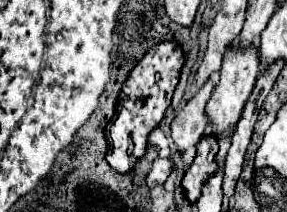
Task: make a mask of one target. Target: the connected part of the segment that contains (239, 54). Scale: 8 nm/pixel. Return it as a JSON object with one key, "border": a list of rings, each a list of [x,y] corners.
{"border":[[[230,44],[226,48],[226,54],[224,54],[224,62],[222,62],[222,70],[220,70],[220,82],[218,86],[214,88],[208,104],[206,104],[206,114],[210,118],[210,126],[212,126],[212,134],[222,138],[224,132],[234,126],[238,122],[238,116],[254,88],[254,82],[260,74],[260,64],[258,64],[258,44],[248,44],[248,46],[242,46],[242,44]]]}

